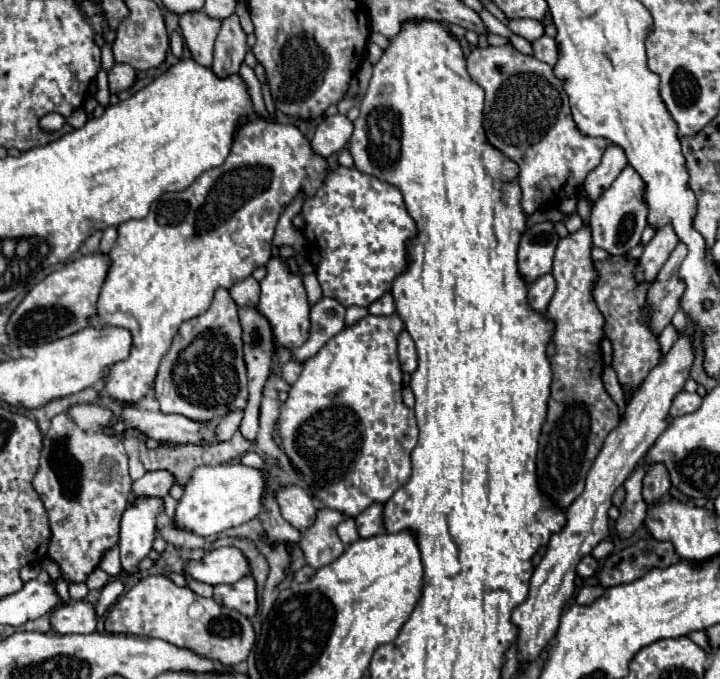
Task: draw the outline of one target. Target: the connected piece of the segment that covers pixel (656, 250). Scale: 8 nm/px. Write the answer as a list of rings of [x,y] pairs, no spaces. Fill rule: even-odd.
[[[662,227],[654,235],[654,239],[644,247],[644,253],[638,259],[638,265],[636,265],[636,271],[634,271],[636,283],[654,281],[658,271],[662,269],[662,265],[666,263],[668,255],[674,251],[676,245],[678,245],[678,237],[672,231],[672,227]]]

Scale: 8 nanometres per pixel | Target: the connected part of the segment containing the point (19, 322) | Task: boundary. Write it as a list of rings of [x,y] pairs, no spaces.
[[[88,255],[80,257],[62,269],[50,273],[40,283],[36,283],[28,295],[20,301],[6,323],[6,333],[10,343],[18,347],[36,347],[42,343],[50,343],[62,337],[68,337],[84,327],[88,327],[90,317],[96,315],[96,301],[100,295],[100,287],[106,279],[110,267],[110,259],[106,255]]]

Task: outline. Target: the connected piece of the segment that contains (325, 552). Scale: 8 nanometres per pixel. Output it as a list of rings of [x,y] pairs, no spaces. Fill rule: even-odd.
[[[320,507],[312,527],[302,531],[300,547],[310,567],[320,569],[342,555],[344,545],[336,535],[336,527],[342,519],[346,519],[342,513],[332,511],[328,507]]]

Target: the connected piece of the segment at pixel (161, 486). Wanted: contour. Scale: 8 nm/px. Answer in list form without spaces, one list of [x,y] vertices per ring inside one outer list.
[[[168,471],[146,473],[142,479],[134,481],[132,497],[166,497],[172,485],[174,477]]]

